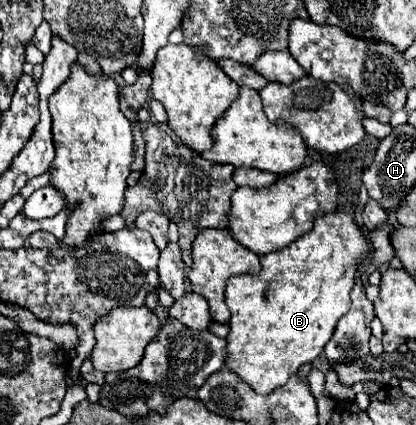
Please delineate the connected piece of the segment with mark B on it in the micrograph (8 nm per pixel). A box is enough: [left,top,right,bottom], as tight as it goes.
[226,210,370,394]

